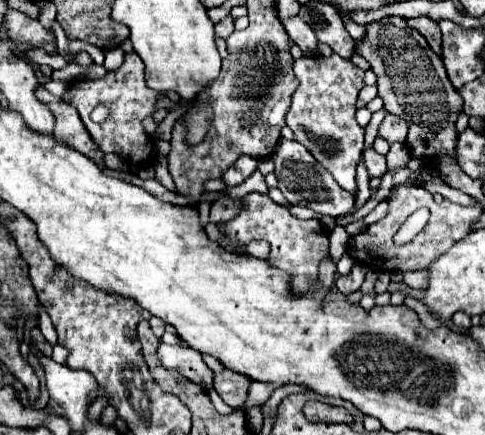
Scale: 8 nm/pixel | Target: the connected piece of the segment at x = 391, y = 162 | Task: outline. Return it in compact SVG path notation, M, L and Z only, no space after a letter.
M391 144L389 154L387 154L387 168L389 168L389 172L393 172L399 166L407 166L409 158L411 156L409 156L409 150L407 150L405 144Z

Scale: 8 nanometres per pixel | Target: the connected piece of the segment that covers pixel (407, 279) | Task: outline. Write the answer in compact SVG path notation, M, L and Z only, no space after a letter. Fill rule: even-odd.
M405 272L403 274L403 282L405 286L409 288L415 288L415 290L421 290L421 286L425 286L425 272Z

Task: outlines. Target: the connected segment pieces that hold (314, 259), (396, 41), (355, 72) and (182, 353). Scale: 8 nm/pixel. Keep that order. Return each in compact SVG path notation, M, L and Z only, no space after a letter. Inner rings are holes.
M251 192L243 196L243 206L239 214L227 222L225 226L225 240L233 246L235 254L243 254L243 244L251 240L265 240L271 244L269 264L287 272L291 282L291 292L295 296L307 294L309 286L317 278L317 268L323 258L327 258L327 234L321 228L319 220L301 220L289 212L289 206L273 202L267 194Z
M387 16L379 22L371 22L365 38L355 44L355 52L371 64L377 76L379 96L385 102L383 108L409 122L407 146L411 154L427 162L435 162L443 154L455 154L455 120L463 112L463 98L449 82L443 60L431 50L427 40L407 24L407 18Z
M331 54L327 58L303 56L295 60L293 70L299 86L291 96L287 126L293 130L295 140L301 142L325 170L329 170L339 186L355 194L355 168L363 152L363 128L355 120L355 102L359 90L363 88L363 70L339 54Z
M159 342L157 348L157 356L163 364L163 368L167 370L175 370L181 376L189 378L195 384L201 384L205 390L213 388L213 372L207 368L207 364L203 362L201 354L189 346L177 344L177 346L169 346L165 342Z

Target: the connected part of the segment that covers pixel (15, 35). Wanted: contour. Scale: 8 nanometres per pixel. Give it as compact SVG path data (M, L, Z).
M7 10L5 14L5 26L7 26L7 36L15 42L29 42L31 46L39 48L45 40L53 40L53 34L49 34L35 18L31 20L27 14L19 10Z

